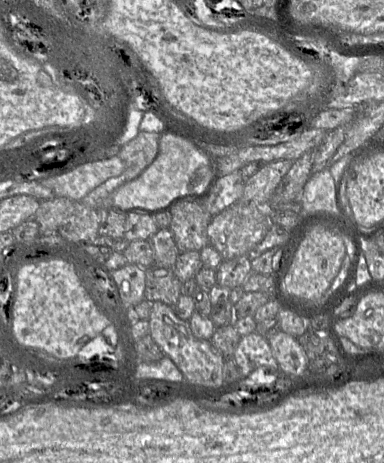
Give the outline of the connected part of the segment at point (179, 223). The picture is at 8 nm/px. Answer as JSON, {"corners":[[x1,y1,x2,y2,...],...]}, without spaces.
{"corners":[[175,201,171,209,169,226,179,254,189,251,200,251,207,246,207,227,212,215,202,201]]}

